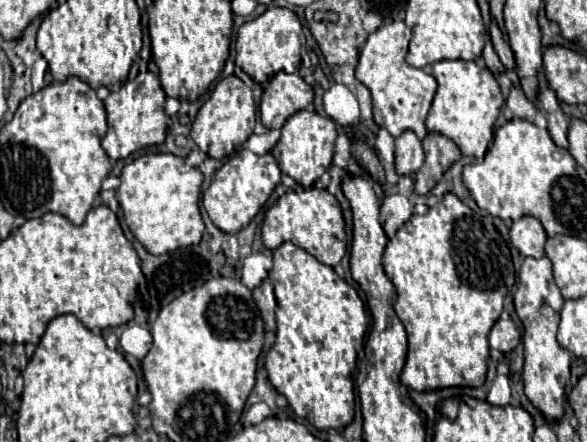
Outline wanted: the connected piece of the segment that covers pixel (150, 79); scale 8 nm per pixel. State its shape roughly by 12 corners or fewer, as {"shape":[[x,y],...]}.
{"shape":[[139,72],[104,101],[110,159],[126,159],[166,137],[166,93]]}

